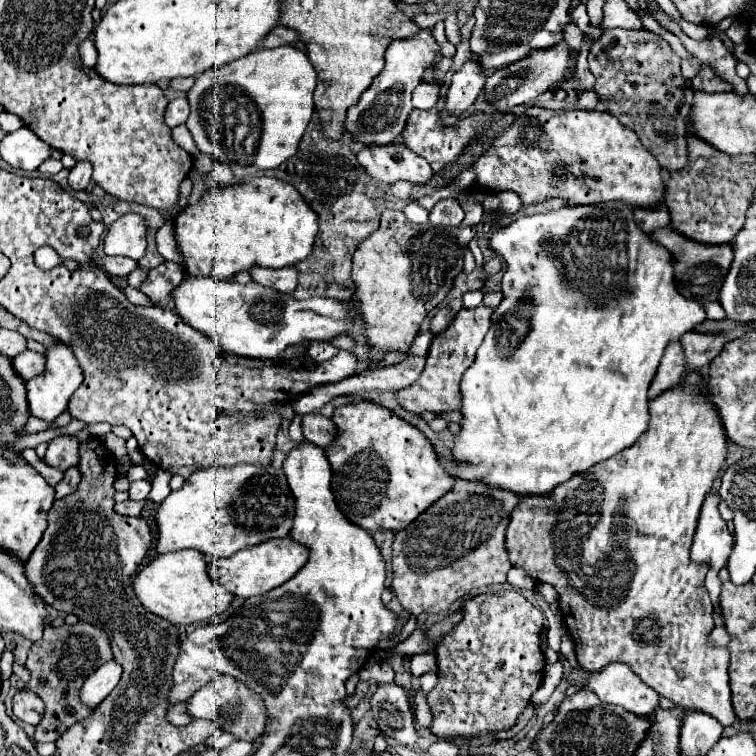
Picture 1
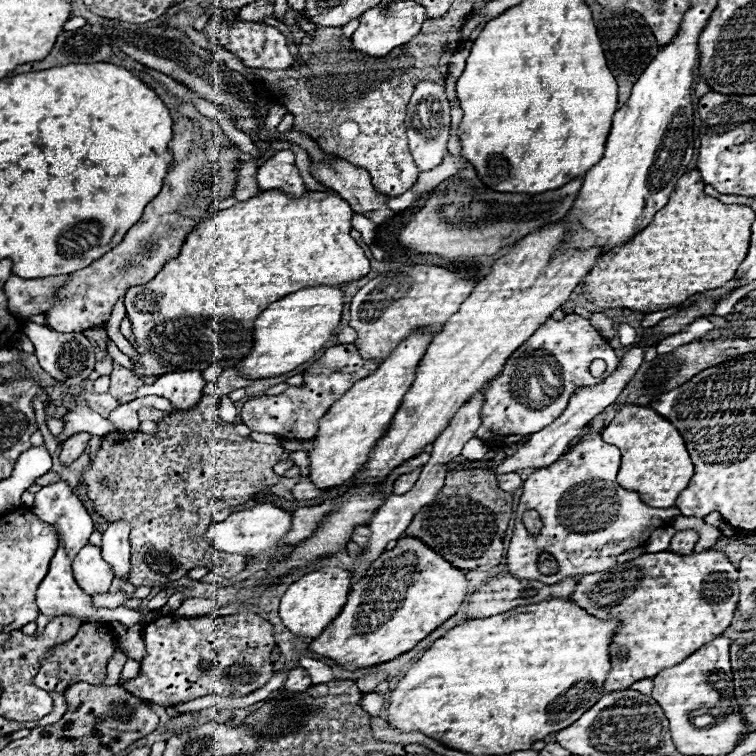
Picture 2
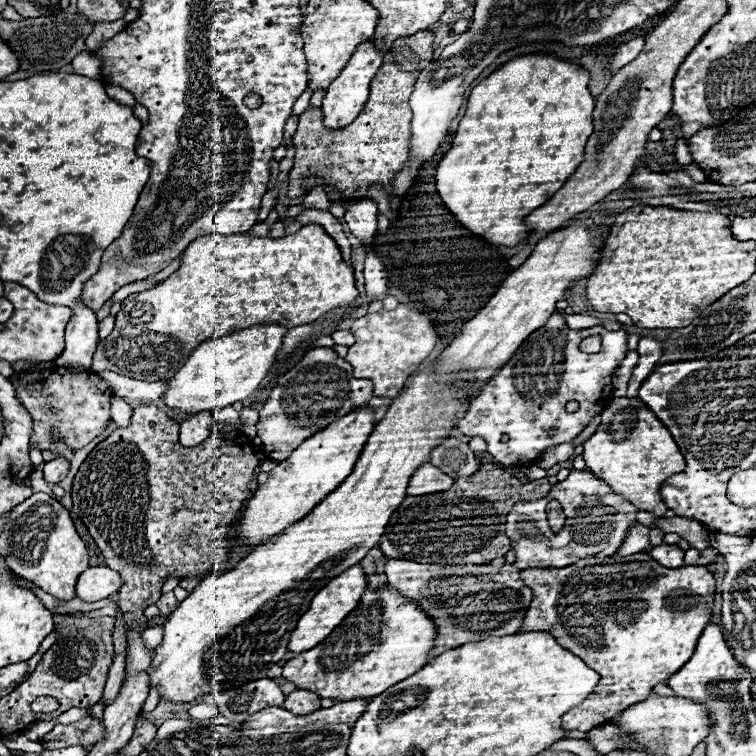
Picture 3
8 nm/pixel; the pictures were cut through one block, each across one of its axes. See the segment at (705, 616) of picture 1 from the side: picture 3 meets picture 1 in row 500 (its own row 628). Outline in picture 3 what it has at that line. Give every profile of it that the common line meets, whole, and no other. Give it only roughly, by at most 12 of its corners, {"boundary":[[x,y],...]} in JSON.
{"boundary":[[646,552],[526,568],[518,632],[600,674],[588,732],[690,660],[714,576]]}

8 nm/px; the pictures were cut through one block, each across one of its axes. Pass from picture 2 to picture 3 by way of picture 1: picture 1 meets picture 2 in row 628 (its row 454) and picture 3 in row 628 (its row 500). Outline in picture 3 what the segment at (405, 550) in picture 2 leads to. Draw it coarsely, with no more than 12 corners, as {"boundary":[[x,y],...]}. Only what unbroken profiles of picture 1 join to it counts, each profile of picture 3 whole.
{"boundary":[[366,590],[282,678],[338,702],[420,670],[434,622]]}

